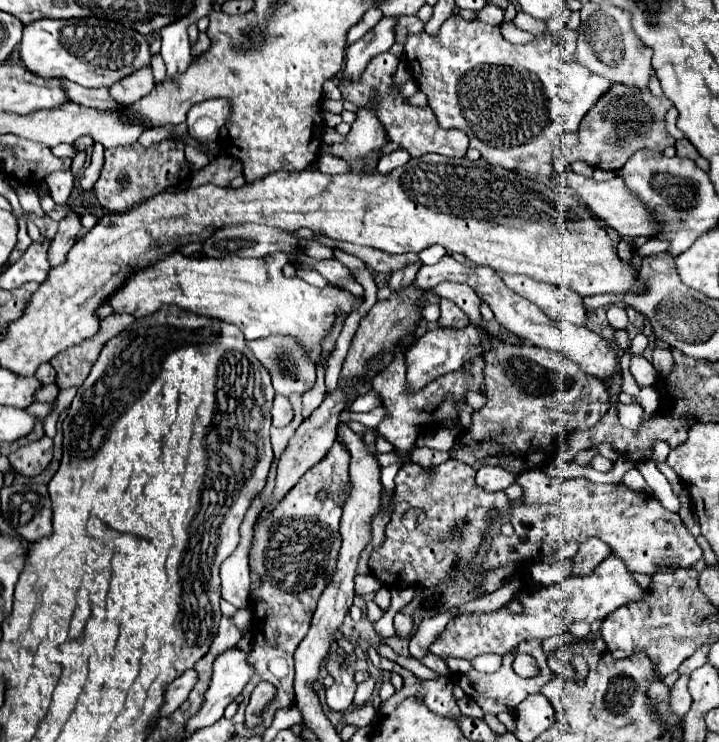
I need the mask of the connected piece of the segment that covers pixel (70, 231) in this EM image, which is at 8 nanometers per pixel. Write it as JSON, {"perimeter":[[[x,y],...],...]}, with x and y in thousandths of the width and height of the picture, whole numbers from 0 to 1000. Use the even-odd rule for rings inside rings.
{"perimeter":[[[100,282],[95,290],[89,290],[83,295],[83,306],[81,314],[72,325],[72,338],[67,338],[72,357],[83,357],[92,349],[92,341],[97,338],[100,327],[106,327],[108,311],[111,311],[111,287],[106,282]]]}

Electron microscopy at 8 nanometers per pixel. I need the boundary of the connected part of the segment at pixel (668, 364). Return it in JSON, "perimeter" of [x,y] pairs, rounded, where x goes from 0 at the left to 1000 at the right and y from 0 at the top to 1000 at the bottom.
{"perimeter":[[[912,468],[910,476],[907,476],[907,489],[910,489],[910,495],[912,495],[912,500],[918,505],[926,505],[935,497],[935,478],[932,478],[932,473]]]}

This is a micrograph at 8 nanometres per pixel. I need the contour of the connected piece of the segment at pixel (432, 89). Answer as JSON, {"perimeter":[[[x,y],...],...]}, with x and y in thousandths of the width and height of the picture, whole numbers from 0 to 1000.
{"perimeter":[[[629,20],[618,28],[606,50],[570,47],[565,55],[565,82],[581,120],[592,125],[615,174],[640,174],[651,182],[654,198],[665,201],[670,214],[701,228],[726,228],[732,233],[762,239],[771,230],[768,206],[779,198],[798,198],[804,193],[804,166],[821,150],[829,131],[851,112],[826,101],[818,90],[798,82],[801,42],[784,39],[779,47],[748,50],[732,61],[704,55],[693,36],[670,28],[645,28]]]}

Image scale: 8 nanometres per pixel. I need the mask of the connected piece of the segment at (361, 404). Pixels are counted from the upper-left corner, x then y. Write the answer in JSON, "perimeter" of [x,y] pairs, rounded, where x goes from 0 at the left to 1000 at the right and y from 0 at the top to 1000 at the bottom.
{"perimeter":[[[515,524],[512,530],[506,530],[506,532],[501,532],[501,535],[492,538],[492,543],[487,546],[487,554],[492,554],[492,557],[506,557],[506,554],[517,554],[517,551],[526,549],[526,546],[531,546],[531,538],[529,538],[526,527]]]}

